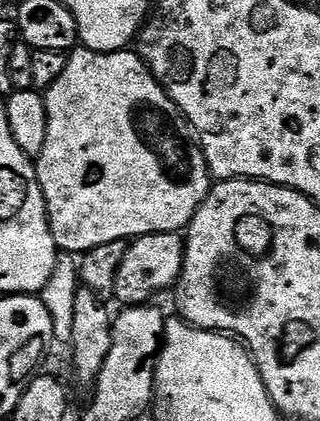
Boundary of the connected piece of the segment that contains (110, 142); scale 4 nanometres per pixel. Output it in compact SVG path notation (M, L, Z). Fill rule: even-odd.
M85 47L75 48L68 56L68 67L64 67L60 79L56 79L56 83L45 90L44 96L48 107L48 139L44 143L44 151L36 159L36 168L38 182L46 200L46 213L50 216L50 230L61 252L81 255L104 243L129 242L149 233L177 233L189 226L190 220L202 206L202 200L212 188L210 169L206 166L206 156L202 153L202 147L198 144L189 121L178 104L166 93L166 88L151 75L149 67L137 52L97 53Z

